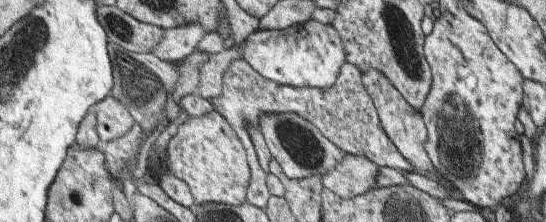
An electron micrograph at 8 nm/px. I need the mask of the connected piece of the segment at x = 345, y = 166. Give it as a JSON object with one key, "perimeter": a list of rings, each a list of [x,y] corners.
{"perimeter":[[[347,153],[336,169],[324,177],[324,185],[346,199],[358,197],[375,187],[378,166],[363,155]]]}

